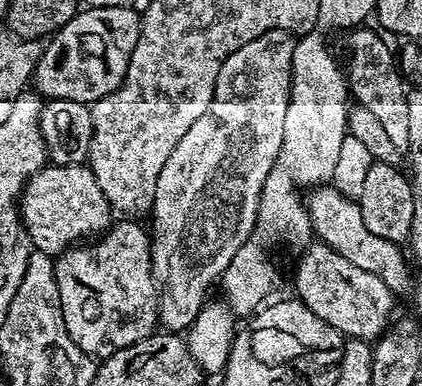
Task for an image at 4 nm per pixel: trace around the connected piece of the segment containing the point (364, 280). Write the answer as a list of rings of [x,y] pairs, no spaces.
[[[315,241],[302,252],[299,264],[295,267],[295,291],[300,303],[303,303],[310,311],[317,313],[321,321],[333,325],[347,339],[366,339],[374,341],[388,330],[392,322],[391,310],[395,307],[397,296],[395,292],[381,281],[381,277],[373,277],[373,273],[365,273],[365,269],[357,269],[353,261],[345,261],[331,247],[326,247],[321,241]]]

